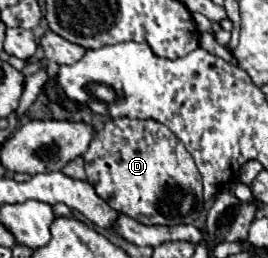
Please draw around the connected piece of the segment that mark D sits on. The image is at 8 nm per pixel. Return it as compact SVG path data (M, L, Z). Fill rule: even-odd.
M108 120L84 152L88 182L114 210L142 224L196 224L202 210L202 176L182 140L156 120Z

